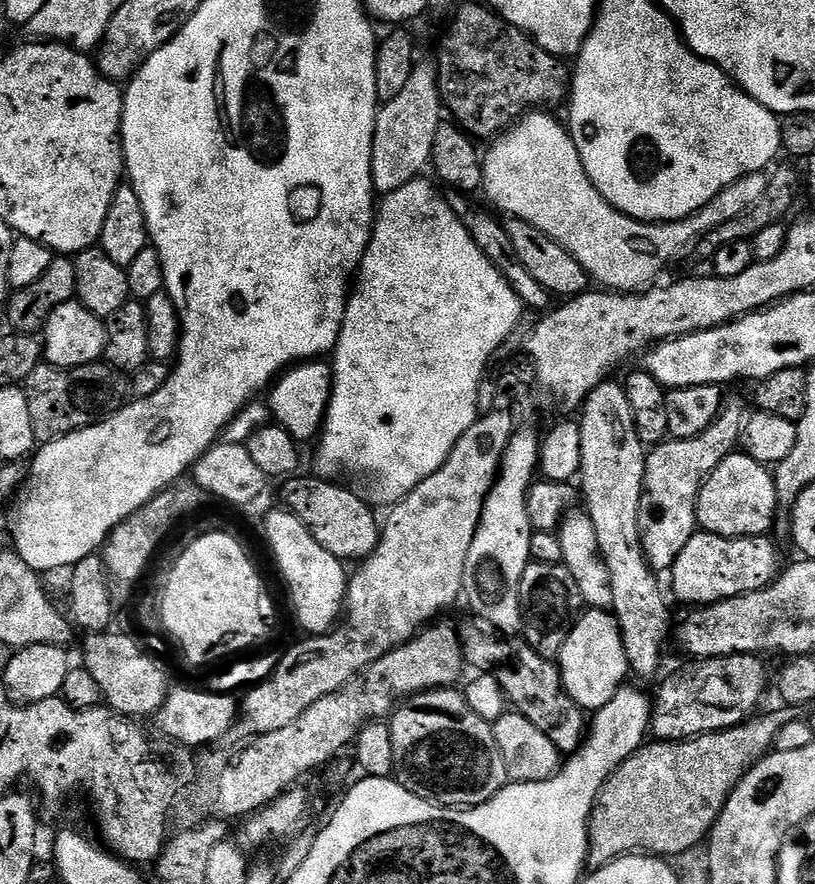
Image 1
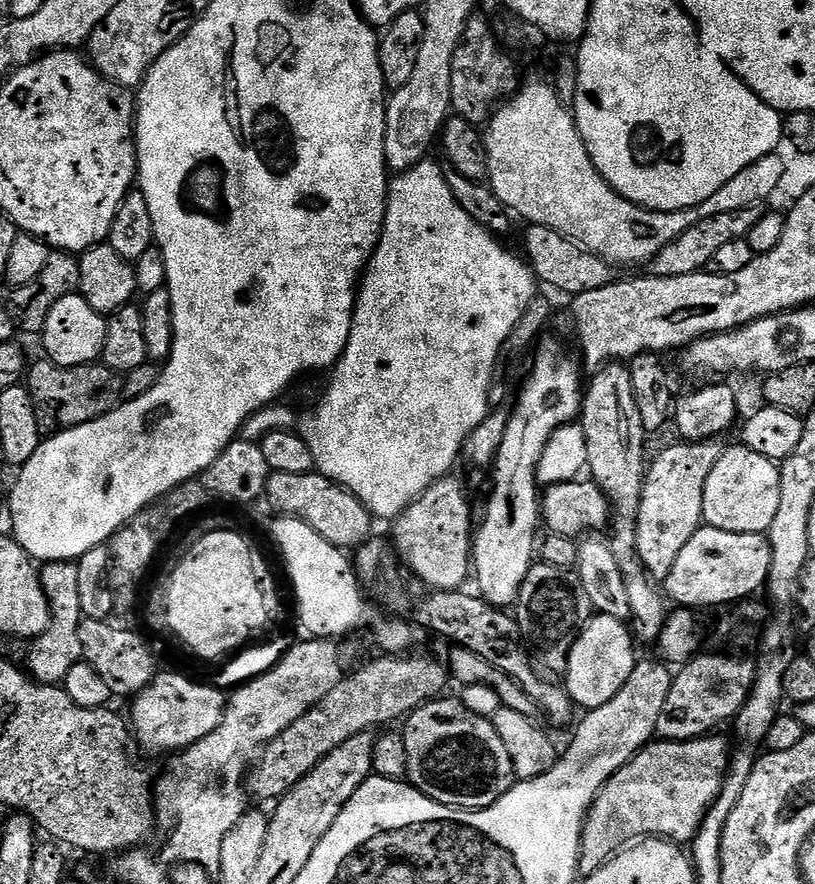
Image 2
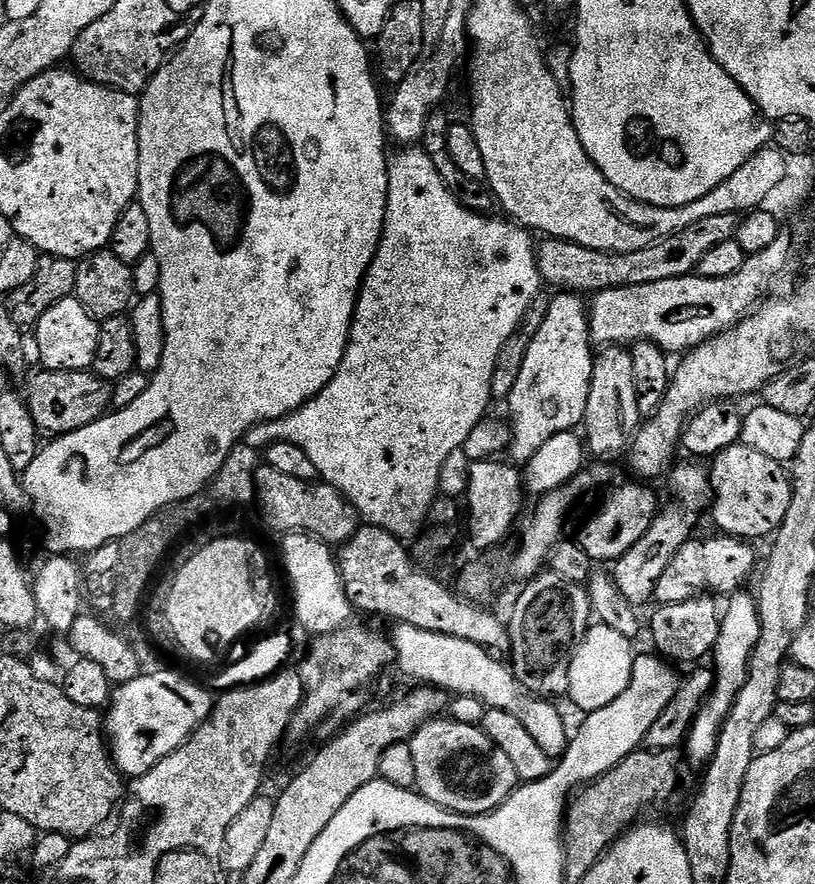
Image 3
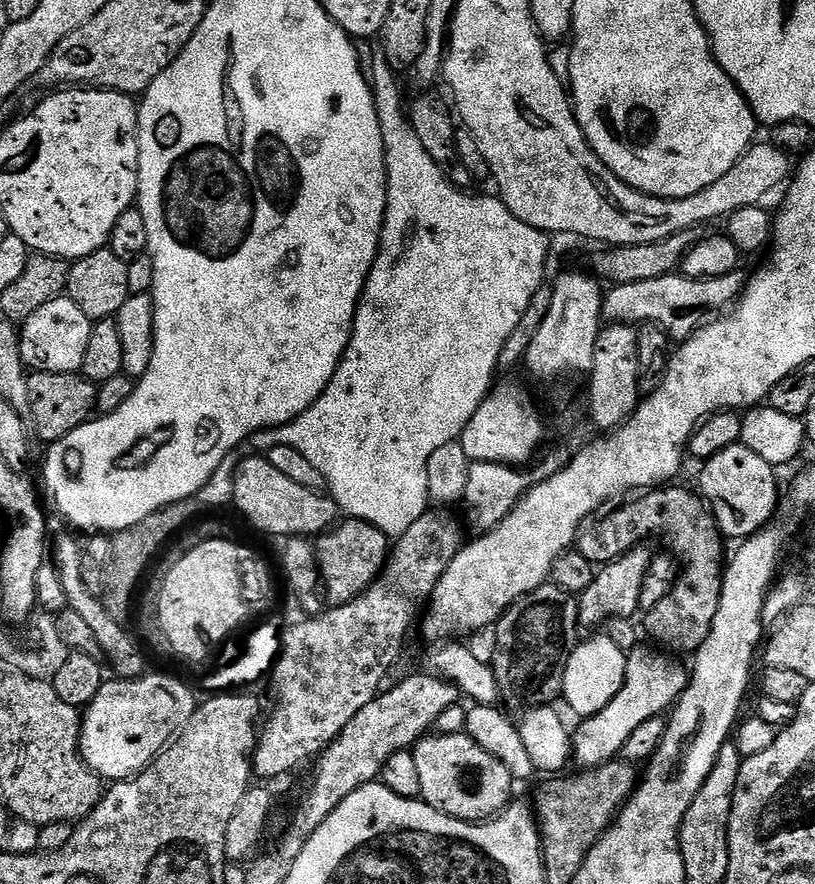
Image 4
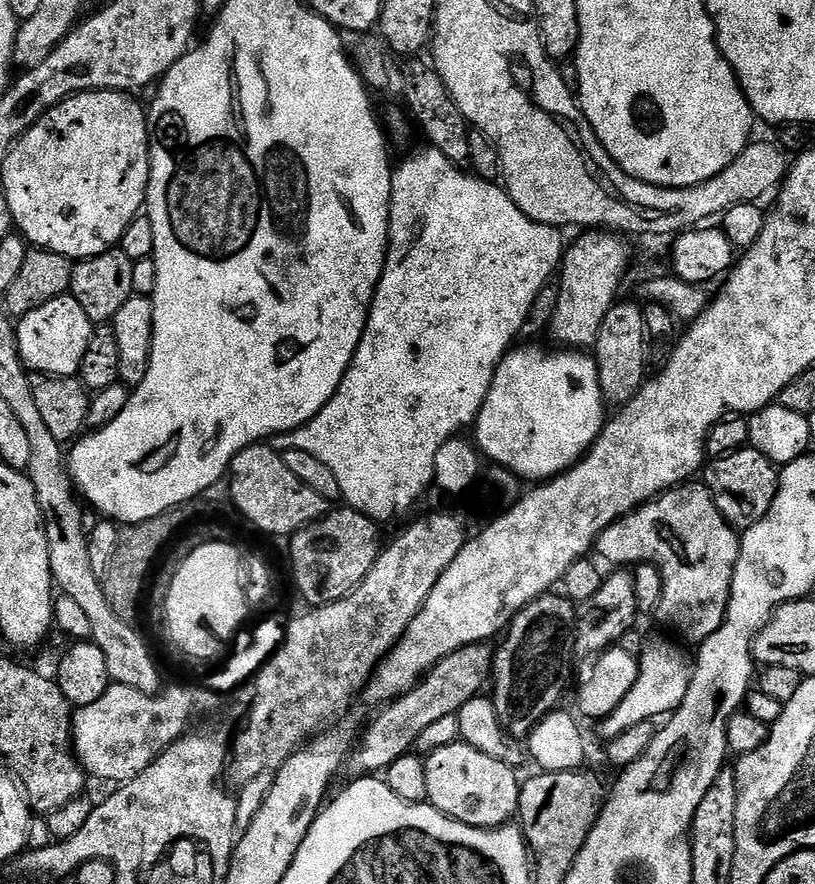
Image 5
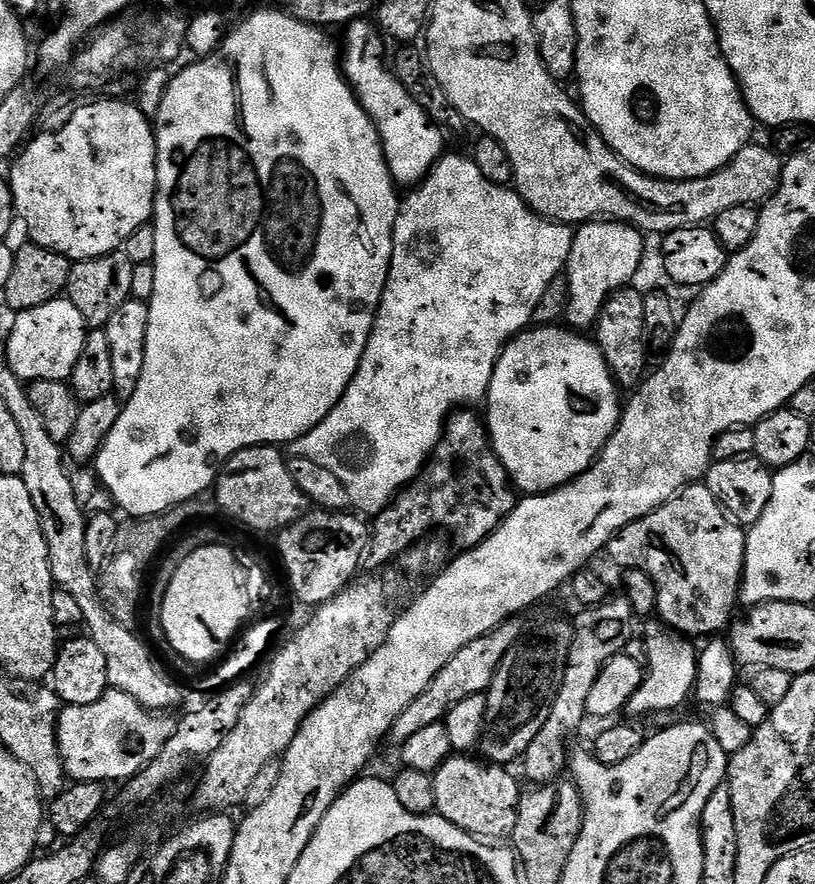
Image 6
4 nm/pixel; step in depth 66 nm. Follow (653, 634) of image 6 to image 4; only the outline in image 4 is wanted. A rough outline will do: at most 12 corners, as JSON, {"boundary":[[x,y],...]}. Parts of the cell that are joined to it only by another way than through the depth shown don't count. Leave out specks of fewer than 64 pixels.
{"boundary":[[667,651],[627,653],[628,680],[574,732],[574,760],[598,768],[684,695]]}

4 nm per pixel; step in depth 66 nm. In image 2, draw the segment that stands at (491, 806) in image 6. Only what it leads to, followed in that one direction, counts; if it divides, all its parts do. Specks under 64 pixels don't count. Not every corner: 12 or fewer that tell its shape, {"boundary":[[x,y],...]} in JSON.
{"boundary":[[459,699],[403,721],[407,783],[461,810],[517,779],[491,719]]}

